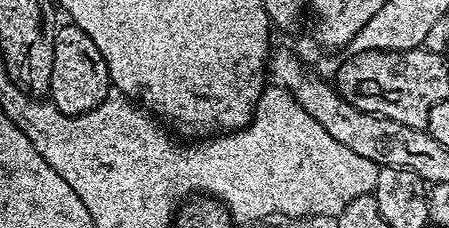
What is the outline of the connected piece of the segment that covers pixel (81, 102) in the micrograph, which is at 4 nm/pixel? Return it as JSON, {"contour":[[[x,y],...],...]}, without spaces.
{"contour":[[[62,24],[55,35],[55,63],[51,63],[48,100],[52,101],[55,107],[59,107],[63,115],[83,115],[87,111],[97,109],[110,92],[107,63],[99,47],[95,47],[91,35],[87,35],[87,31],[83,31],[78,25]]]}

